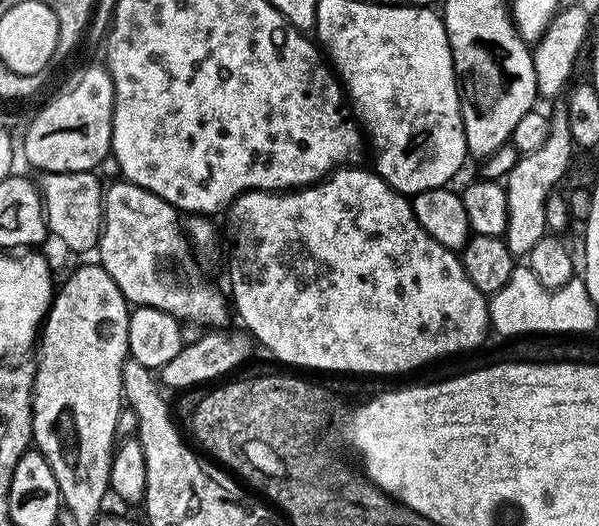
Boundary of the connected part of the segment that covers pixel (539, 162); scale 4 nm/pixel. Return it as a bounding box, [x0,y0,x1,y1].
[503,106,575,258]

